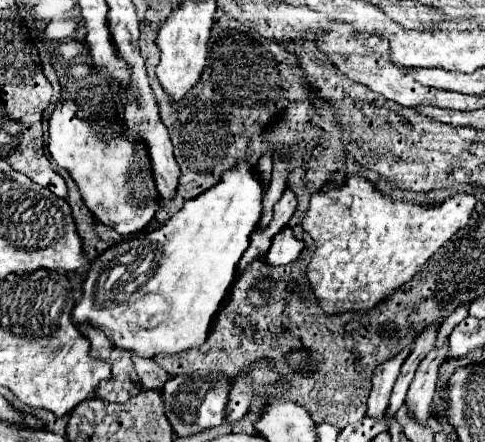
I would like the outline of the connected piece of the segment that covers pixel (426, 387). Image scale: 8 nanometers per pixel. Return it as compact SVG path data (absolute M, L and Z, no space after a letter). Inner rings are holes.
M444 345L442 349L432 349L428 353L428 357L420 363L414 381L408 389L408 397L406 397L406 405L410 409L410 415L414 417L414 421L426 425L428 419L428 409L434 397L434 389L436 389L436 377L438 377L438 367L442 365L444 357L448 353L448 345Z

